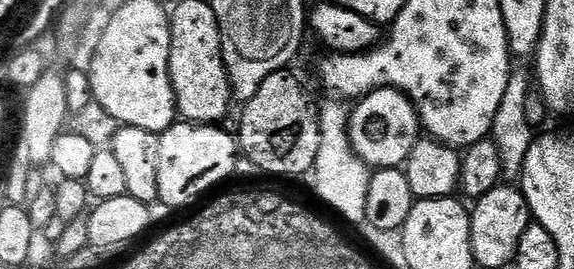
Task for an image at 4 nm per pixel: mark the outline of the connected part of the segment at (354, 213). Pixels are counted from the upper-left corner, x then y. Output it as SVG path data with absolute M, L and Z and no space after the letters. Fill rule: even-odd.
M332 101L325 107L319 108L320 112L320 144L318 145L318 157L314 168L316 175L316 191L320 194L320 199L324 203L329 203L338 214L344 219L349 219L352 223L363 224L367 217L367 191L370 178L370 167L356 155L352 148L351 139L348 136L348 120L350 116L349 108L344 108L340 101Z

